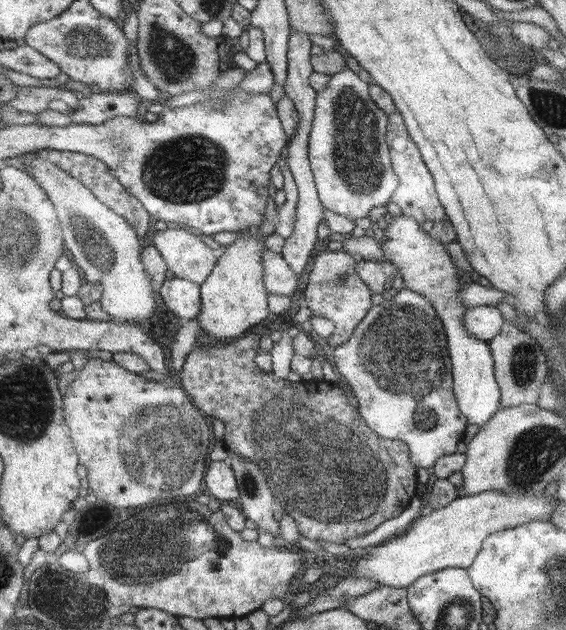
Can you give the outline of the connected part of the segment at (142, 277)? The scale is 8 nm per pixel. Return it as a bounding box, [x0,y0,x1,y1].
[17,154,159,324]

